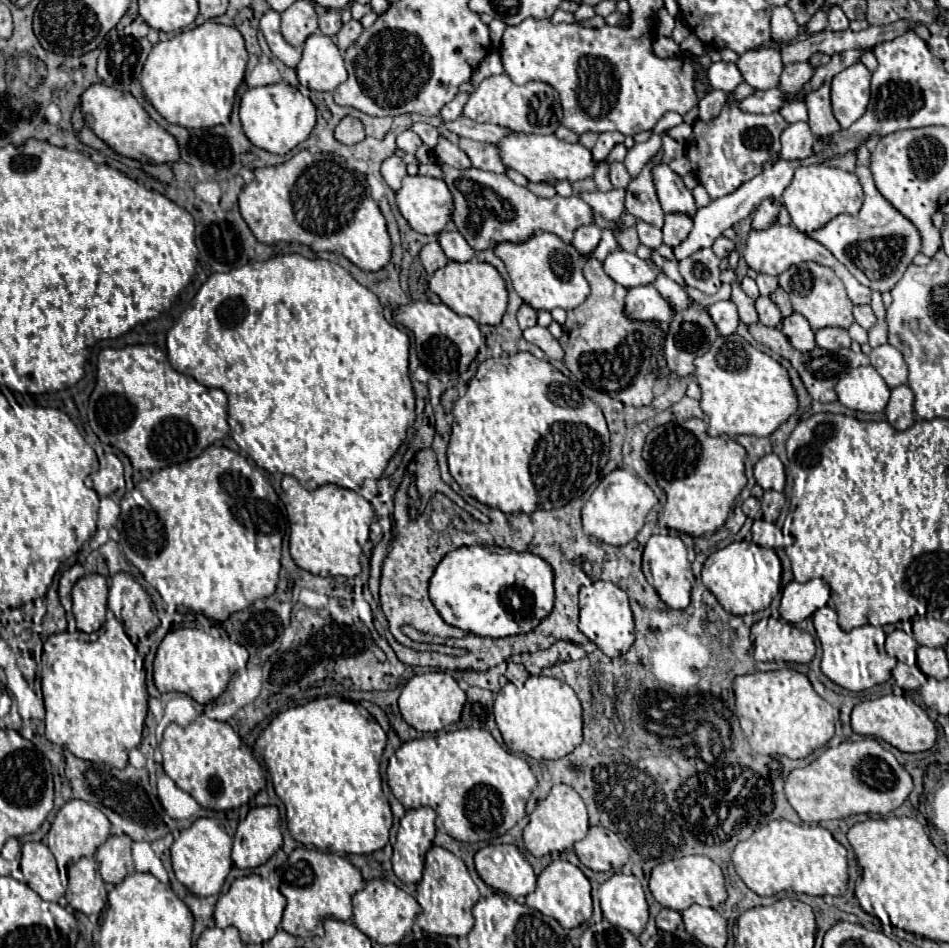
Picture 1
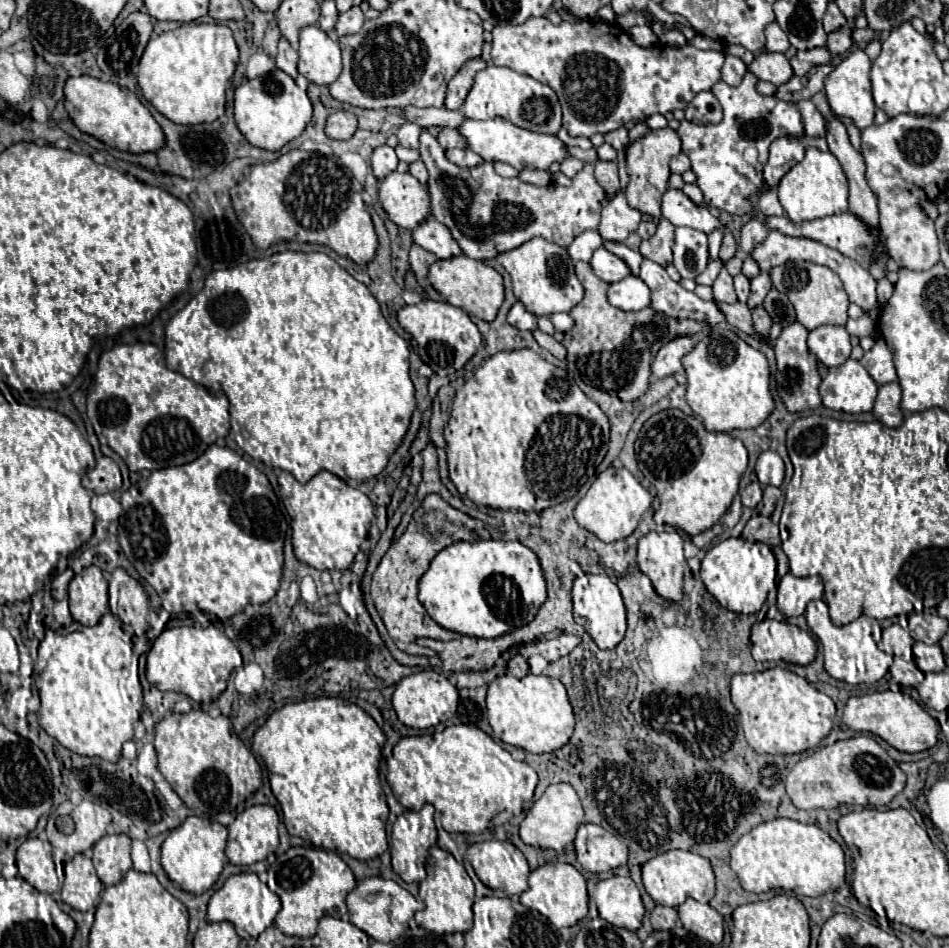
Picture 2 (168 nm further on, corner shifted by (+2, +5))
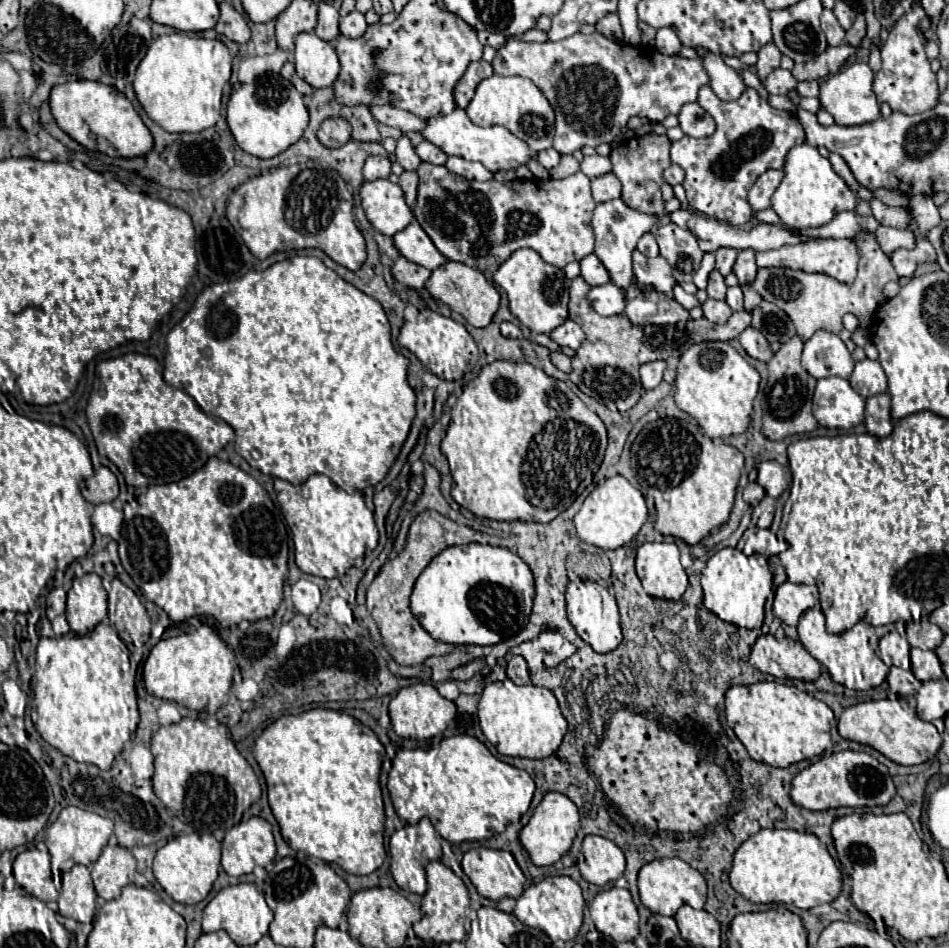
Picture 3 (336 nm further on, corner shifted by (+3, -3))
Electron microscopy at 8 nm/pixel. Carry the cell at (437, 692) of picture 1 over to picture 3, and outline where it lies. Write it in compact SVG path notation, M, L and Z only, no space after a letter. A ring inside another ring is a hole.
M414 684L414 686L402 688L390 700L390 720L392 720L394 732L402 738L416 738L416 740L434 738L448 728L454 716L456 716L454 702L442 698L438 690L430 684Z

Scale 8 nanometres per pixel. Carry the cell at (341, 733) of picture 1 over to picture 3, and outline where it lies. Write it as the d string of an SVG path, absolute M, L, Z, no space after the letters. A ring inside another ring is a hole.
M314 708L296 716L282 716L276 722L272 722L256 740L254 744L254 758L266 778L268 784L268 802L272 808L272 814L276 818L276 822L280 824L280 832L282 838L286 840L286 844L294 850L302 850L308 856L320 858L328 864L338 864L342 870L346 870L348 874L356 874L356 876L364 876L364 874L372 874L374 870L378 870L386 858L386 850L384 850L384 804L382 804L382 792L380 792L380 766L382 766L382 758L384 758L386 750L382 746L382 742L378 740L378 736L364 724L360 724L356 718L344 714L344 712L336 712L336 710L326 710L326 708Z

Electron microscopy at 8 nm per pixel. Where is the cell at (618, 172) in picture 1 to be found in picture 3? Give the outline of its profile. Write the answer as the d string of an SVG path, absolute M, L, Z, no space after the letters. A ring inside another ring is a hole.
M612 172L594 178L592 180L592 196L594 196L596 202L608 202L608 200L614 200L614 198L620 198L618 178Z

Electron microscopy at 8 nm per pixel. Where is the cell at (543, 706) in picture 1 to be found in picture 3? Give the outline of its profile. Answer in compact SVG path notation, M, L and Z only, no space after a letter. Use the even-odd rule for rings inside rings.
M508 678L504 682L486 684L484 692L480 694L480 702L478 702L478 720L480 720L480 728L482 728L484 736L498 750L498 754L504 754L504 756L548 758L548 756L552 756L558 750L558 746L562 744L562 738L566 734L566 720L560 714L558 702L556 702L556 698L554 698L554 694L550 690L534 686L534 684L516 686Z

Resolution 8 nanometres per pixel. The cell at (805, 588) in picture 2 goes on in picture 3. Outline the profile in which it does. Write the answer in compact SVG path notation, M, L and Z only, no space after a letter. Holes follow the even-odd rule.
M782 582L776 588L774 596L774 616L780 618L784 624L796 626L802 612L818 604L818 588L808 584L794 584L794 582Z

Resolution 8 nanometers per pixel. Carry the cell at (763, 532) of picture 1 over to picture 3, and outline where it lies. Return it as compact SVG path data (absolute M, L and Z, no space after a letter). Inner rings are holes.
M753 526L745 531L743 541L741 540L737 546L747 556L758 553L770 557L782 551L777 540L777 536L770 529Z

